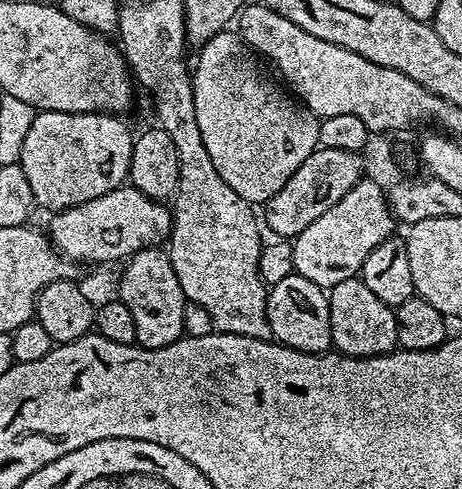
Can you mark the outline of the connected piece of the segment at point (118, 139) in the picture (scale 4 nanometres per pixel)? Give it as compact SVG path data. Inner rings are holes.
M43 110L35 113L32 128L28 128L28 136L24 136L24 148L18 162L24 170L24 176L28 178L32 196L39 207L43 206L44 209L50 210L49 212L67 210L88 200L96 200L118 189L127 181L135 135L130 134L129 128L118 118L121 117L104 112L73 114Z

